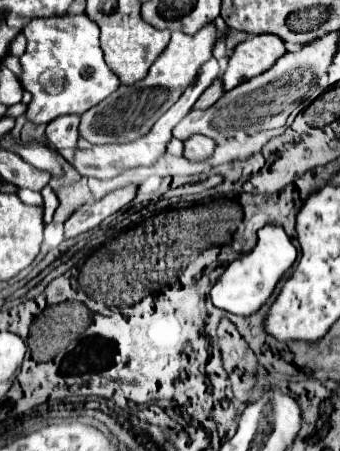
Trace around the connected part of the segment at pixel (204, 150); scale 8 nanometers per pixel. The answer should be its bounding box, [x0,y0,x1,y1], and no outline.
[185,135,215,161]

